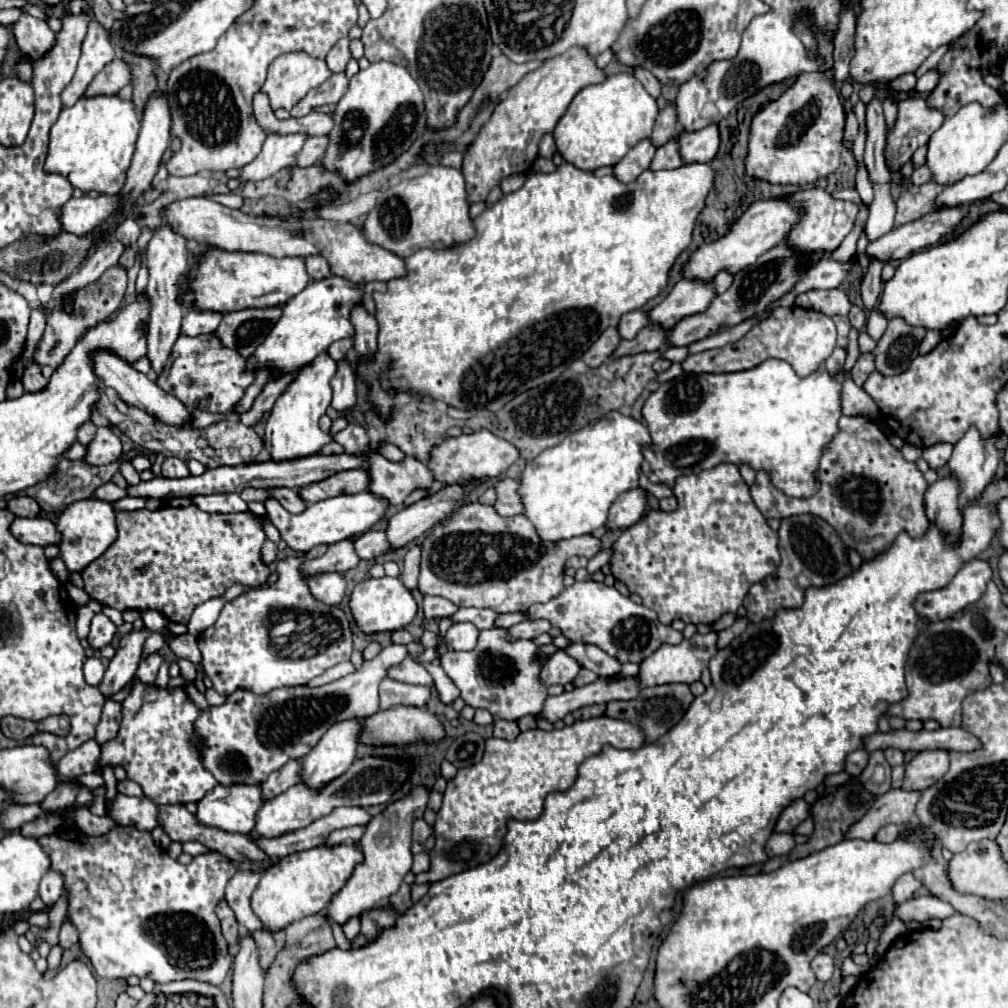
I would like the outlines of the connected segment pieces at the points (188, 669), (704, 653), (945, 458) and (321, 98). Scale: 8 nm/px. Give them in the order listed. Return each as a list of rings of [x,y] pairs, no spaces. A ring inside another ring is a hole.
[[[179,658],[177,664],[179,664],[179,668],[181,668],[181,678],[183,678],[185,682],[195,682],[195,678],[197,678],[195,664],[189,662],[189,660],[183,660],[183,658]]]
[[[709,632],[705,636],[695,634],[691,640],[683,640],[677,646],[665,644],[655,654],[645,658],[641,662],[637,678],[641,678],[641,688],[649,688],[649,686],[655,686],[655,684],[675,684],[675,682],[693,684],[701,678],[701,672],[709,666],[709,660],[715,654],[717,654],[717,634],[715,632]]]
[[[937,444],[937,446],[929,446],[923,450],[923,460],[929,464],[929,468],[939,470],[949,462],[949,454],[951,454],[953,446],[951,444]]]
[[[345,72],[333,74],[327,82],[313,88],[301,102],[297,102],[297,106],[293,106],[293,110],[291,110],[291,116],[301,118],[301,116],[309,114],[317,106],[325,106],[325,104],[333,106],[333,104],[337,104],[339,98],[347,92],[347,82],[349,82],[349,78],[345,76]]]

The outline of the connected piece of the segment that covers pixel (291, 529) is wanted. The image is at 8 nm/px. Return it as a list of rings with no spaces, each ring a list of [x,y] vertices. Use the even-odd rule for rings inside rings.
[[[359,492],[359,494],[341,494],[341,496],[333,496],[333,498],[325,498],[319,500],[315,504],[311,504],[303,514],[295,516],[289,514],[277,500],[267,500],[265,508],[267,508],[267,516],[271,518],[273,526],[279,530],[281,540],[295,552],[309,552],[311,548],[319,546],[319,544],[333,544],[345,538],[355,538],[367,530],[373,528],[373,524],[377,524],[381,518],[387,516],[387,500],[385,498],[377,498],[371,492]]]

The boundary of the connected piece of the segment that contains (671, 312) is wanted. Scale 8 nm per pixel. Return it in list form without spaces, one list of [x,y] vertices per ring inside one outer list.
[[[679,280],[667,298],[657,304],[647,316],[651,324],[659,324],[663,330],[671,330],[681,318],[703,312],[713,298],[713,284],[701,280]]]

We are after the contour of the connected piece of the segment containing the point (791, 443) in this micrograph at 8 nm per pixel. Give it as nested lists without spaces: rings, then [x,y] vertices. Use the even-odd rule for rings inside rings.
[[[773,358],[761,362],[759,366],[755,366],[751,370],[733,372],[733,374],[687,374],[687,372],[683,372],[681,376],[665,382],[665,384],[661,384],[655,392],[651,392],[651,396],[643,404],[641,414],[643,414],[645,426],[647,426],[649,434],[651,434],[651,442],[649,442],[649,446],[645,446],[645,450],[641,450],[643,452],[643,464],[641,464],[641,468],[643,468],[645,476],[651,482],[655,482],[655,484],[667,484],[671,488],[675,484],[675,478],[679,478],[683,474],[699,474],[701,470],[709,470],[709,468],[713,468],[717,464],[723,464],[723,462],[731,462],[731,464],[737,464],[737,466],[747,464],[755,472],[757,470],[769,472],[773,486],[777,486],[777,490],[781,490],[783,494],[787,494],[791,498],[809,498],[809,496],[813,496],[817,492],[817,486],[815,486],[815,464],[821,458],[823,446],[835,436],[835,432],[837,432],[837,420],[841,418],[841,384],[843,384],[843,378],[845,378],[845,374],[839,374],[837,378],[833,378],[823,368],[817,370],[817,372],[813,372],[807,378],[799,378],[795,374],[795,370],[787,362],[773,360]]]

